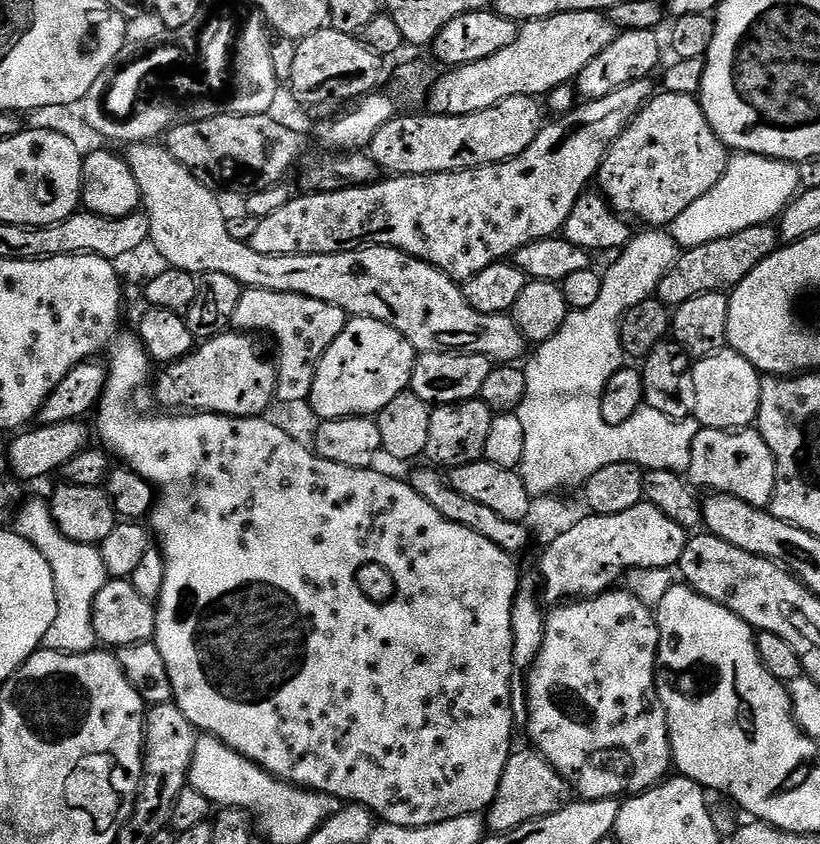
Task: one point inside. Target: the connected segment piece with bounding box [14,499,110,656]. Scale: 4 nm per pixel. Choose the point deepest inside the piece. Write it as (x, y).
(79, 572)

